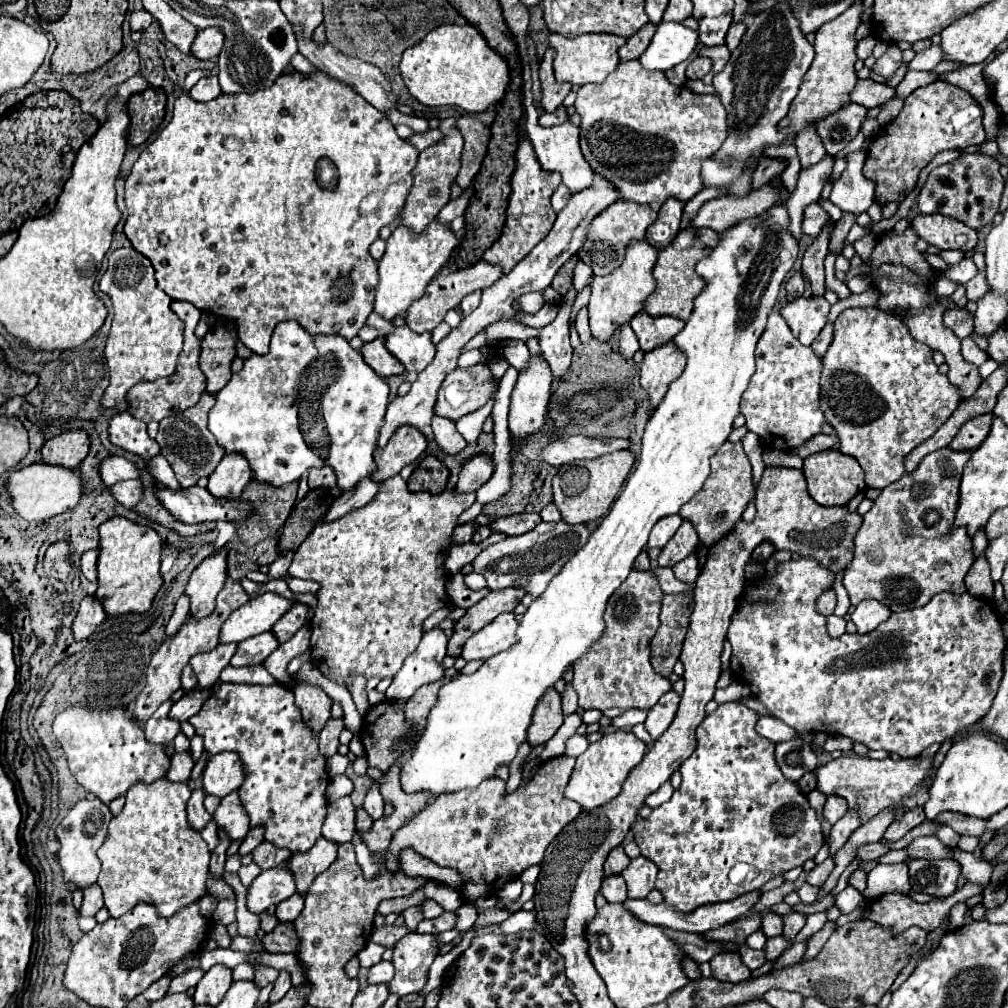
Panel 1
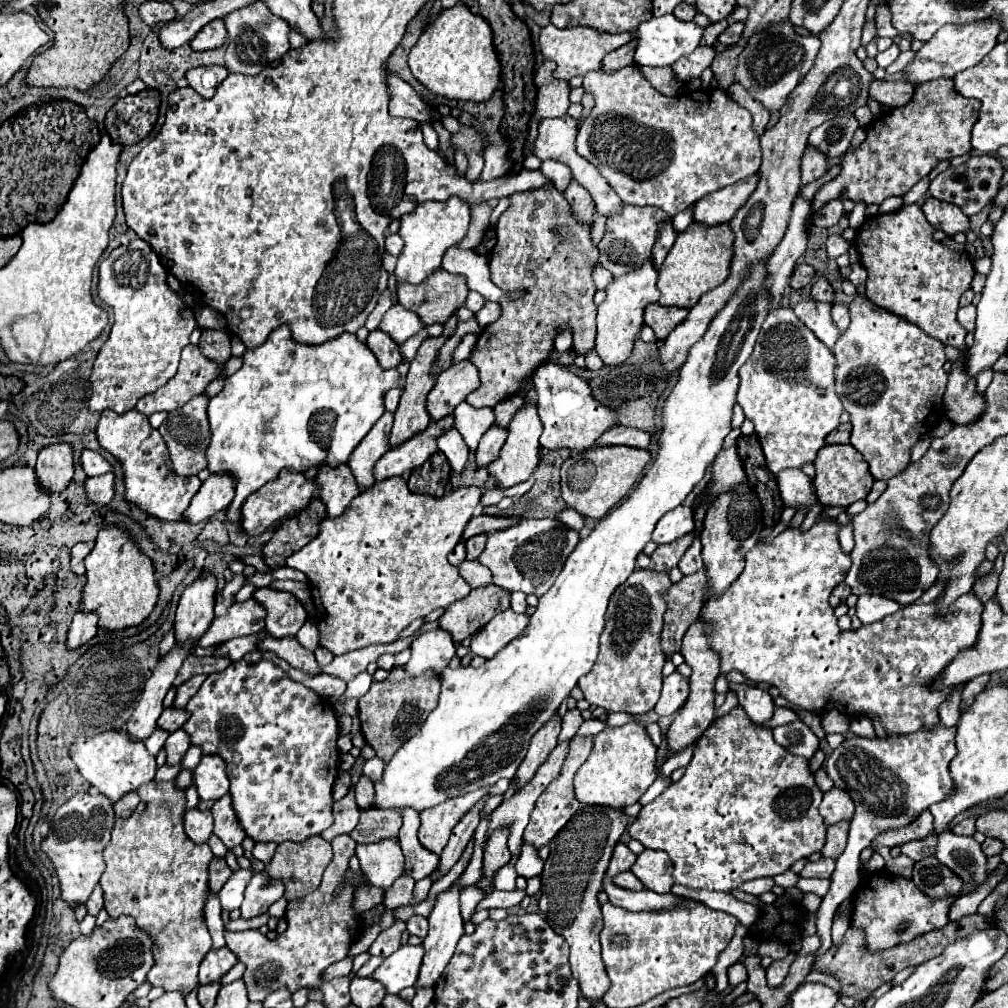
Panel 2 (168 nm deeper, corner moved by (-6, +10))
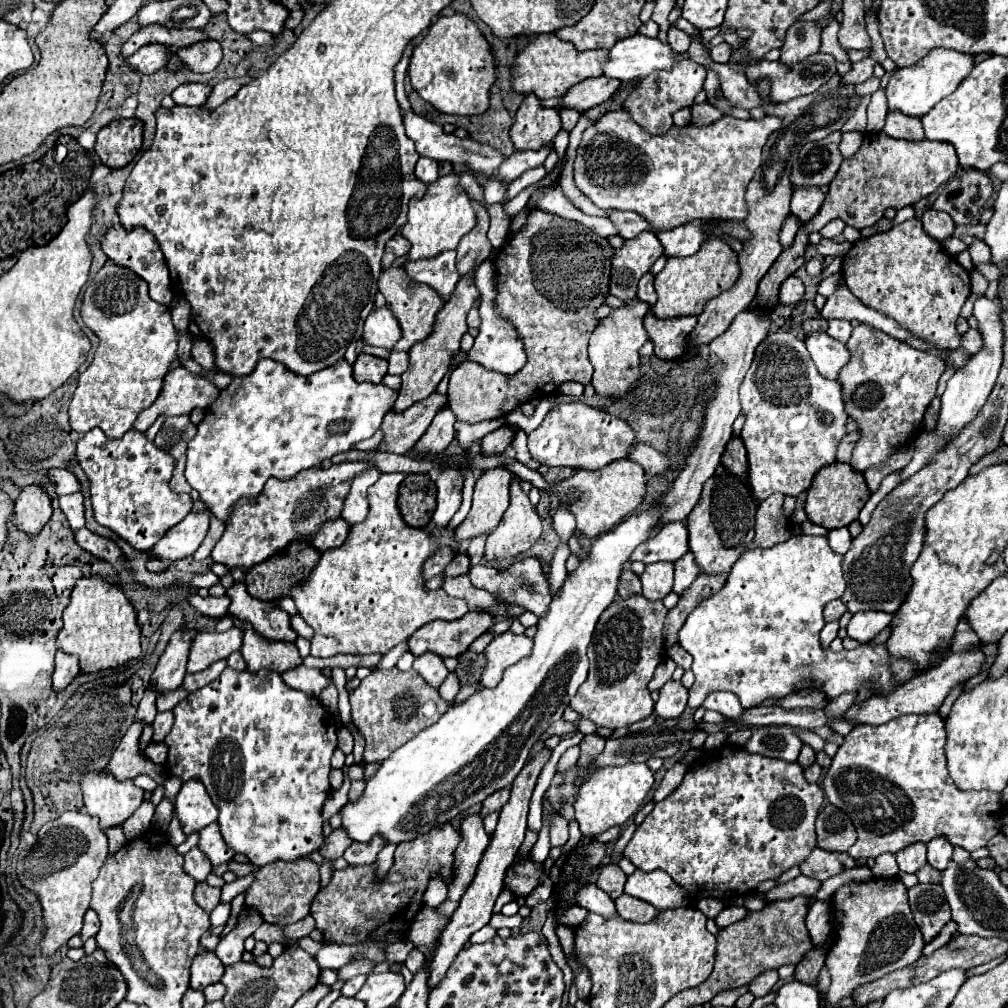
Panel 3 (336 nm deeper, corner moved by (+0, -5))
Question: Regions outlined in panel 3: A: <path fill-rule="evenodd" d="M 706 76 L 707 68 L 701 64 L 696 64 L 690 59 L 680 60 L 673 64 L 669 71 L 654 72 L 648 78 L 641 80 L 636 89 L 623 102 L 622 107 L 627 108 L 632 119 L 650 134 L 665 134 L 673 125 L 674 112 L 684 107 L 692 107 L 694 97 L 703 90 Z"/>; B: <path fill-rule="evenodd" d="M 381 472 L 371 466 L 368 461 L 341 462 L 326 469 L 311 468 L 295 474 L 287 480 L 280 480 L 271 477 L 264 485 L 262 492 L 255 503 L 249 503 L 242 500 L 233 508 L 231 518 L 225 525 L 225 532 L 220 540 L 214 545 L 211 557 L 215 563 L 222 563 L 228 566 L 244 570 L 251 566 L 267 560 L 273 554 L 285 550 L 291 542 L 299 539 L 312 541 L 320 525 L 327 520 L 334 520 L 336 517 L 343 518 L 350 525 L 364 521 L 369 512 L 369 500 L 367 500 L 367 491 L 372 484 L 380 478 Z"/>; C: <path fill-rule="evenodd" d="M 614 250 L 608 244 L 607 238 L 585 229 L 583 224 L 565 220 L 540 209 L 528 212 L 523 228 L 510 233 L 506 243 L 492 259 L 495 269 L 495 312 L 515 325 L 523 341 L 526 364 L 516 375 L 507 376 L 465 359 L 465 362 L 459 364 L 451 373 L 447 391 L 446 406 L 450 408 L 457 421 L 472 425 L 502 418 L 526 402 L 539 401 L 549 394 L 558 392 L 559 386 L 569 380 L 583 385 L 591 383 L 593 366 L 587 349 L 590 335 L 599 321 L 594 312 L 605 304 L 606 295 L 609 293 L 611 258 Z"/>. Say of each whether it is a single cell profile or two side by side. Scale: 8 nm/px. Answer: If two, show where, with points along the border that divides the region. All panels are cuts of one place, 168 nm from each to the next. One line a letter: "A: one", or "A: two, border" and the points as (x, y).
A: one
B: two, border (371, 466), (363, 468), (350, 481), (349, 490), (344, 498), (341, 516)
C: one

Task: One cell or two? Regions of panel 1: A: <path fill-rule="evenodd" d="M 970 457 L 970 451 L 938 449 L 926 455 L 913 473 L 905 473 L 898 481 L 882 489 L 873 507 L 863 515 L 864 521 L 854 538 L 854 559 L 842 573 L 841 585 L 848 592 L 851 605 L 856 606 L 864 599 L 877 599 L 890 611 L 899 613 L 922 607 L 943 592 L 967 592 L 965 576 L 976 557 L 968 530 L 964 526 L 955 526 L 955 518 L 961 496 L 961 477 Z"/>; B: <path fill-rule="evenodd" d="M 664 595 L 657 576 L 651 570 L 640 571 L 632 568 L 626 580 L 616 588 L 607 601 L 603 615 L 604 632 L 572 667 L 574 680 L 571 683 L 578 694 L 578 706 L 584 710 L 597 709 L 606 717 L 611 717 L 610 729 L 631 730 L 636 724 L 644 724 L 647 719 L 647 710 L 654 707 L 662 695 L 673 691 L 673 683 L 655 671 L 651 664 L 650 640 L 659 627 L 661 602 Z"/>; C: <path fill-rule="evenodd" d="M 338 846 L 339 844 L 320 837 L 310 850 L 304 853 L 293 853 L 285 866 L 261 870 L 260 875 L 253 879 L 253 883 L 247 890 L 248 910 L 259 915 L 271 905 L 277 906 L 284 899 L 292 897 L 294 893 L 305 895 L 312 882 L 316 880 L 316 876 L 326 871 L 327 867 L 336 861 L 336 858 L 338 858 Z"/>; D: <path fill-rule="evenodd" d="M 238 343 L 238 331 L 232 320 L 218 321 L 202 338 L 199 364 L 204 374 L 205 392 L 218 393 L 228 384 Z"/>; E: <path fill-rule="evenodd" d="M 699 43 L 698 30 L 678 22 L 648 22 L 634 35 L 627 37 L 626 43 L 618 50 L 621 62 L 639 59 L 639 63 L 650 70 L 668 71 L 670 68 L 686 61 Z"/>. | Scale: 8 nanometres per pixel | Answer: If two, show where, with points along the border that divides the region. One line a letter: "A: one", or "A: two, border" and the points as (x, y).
A: one
B: two, border (646, 710), (635, 707), (612, 718)
C: two, border (287, 865), (295, 877), (297, 892)
D: one
E: two, border (658, 24), (647, 47), (639, 55), (639, 58)

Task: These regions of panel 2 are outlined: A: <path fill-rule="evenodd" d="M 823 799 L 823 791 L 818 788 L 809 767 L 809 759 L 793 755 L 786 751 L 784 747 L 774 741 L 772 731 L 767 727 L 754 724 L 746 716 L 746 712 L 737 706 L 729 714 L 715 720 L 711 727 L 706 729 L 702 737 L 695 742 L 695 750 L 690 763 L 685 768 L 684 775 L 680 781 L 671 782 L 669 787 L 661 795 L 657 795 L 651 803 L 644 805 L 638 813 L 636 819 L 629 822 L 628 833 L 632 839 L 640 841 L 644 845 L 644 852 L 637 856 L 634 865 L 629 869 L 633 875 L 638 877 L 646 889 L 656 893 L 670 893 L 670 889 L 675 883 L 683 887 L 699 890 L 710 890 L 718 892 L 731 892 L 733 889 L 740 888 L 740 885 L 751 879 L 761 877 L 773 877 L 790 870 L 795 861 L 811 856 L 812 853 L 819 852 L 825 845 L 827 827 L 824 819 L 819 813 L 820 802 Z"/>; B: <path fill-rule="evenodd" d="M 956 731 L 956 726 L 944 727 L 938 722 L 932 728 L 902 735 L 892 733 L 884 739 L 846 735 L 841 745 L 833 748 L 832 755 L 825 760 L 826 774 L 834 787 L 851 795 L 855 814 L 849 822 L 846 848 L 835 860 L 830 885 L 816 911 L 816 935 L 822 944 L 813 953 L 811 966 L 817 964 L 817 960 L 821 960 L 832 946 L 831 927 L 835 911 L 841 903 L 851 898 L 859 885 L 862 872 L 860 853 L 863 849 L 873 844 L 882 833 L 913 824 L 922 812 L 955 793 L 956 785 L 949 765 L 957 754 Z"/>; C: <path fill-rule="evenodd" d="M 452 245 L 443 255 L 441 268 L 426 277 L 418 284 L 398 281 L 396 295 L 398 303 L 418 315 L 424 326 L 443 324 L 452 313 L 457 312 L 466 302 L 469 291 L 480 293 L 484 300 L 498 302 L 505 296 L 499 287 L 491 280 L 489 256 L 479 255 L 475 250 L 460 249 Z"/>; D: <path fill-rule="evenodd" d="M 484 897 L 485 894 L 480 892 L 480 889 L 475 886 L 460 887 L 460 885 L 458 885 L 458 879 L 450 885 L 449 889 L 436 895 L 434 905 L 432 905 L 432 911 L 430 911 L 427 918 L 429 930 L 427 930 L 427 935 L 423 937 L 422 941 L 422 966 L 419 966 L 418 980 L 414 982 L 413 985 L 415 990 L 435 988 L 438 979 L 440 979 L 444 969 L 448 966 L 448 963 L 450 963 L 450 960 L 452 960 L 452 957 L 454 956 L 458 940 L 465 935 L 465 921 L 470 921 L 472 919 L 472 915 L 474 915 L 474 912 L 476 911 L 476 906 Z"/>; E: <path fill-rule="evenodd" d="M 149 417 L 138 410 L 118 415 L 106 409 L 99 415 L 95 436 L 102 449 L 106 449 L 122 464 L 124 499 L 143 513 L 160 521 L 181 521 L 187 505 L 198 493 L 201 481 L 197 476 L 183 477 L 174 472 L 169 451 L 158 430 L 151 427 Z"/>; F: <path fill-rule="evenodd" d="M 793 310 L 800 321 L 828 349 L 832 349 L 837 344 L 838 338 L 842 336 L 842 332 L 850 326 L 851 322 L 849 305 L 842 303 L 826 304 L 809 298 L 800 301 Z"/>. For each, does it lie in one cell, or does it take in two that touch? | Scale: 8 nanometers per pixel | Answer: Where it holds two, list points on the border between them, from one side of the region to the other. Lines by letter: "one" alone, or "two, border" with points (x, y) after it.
A: two, border (645, 849), (661, 849), (669, 856), (672, 864), (672, 874), (677, 882)
B: one
C: two, border (441, 268), (450, 273), (458, 274), (469, 290)
D: two, border (462, 888), (459, 893), (459, 904), (460, 913), (464, 921)
E: one
F: two, border (832, 304), (830, 315), (841, 332)

